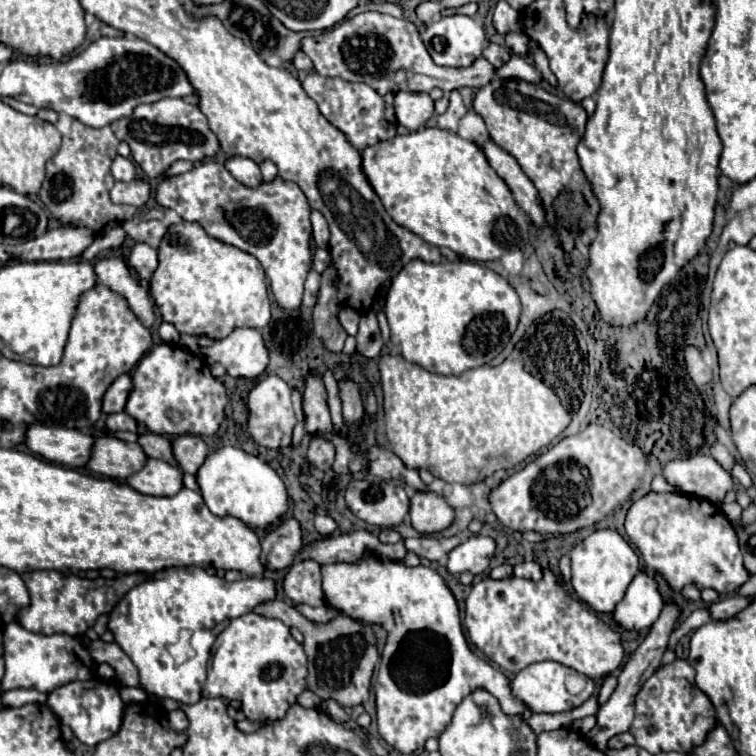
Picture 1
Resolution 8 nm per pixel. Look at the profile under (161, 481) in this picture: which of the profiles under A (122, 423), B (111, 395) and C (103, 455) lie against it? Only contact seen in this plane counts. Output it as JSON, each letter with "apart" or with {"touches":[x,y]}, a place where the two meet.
{"A":"apart","B":"apart","C":{"touches":[136,471]}}

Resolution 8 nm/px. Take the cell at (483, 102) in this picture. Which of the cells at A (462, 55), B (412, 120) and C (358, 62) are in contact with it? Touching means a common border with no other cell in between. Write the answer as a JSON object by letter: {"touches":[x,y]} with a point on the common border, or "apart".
{"A":"apart","B":"apart","C":{"touches":[486,84]}}

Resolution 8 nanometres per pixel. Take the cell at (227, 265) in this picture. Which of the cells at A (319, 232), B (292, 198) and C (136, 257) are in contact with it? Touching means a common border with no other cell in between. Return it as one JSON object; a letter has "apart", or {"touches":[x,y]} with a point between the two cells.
{"A":"apart","B":{"touches":[236,247]},"C":{"touches":[157,265]}}

